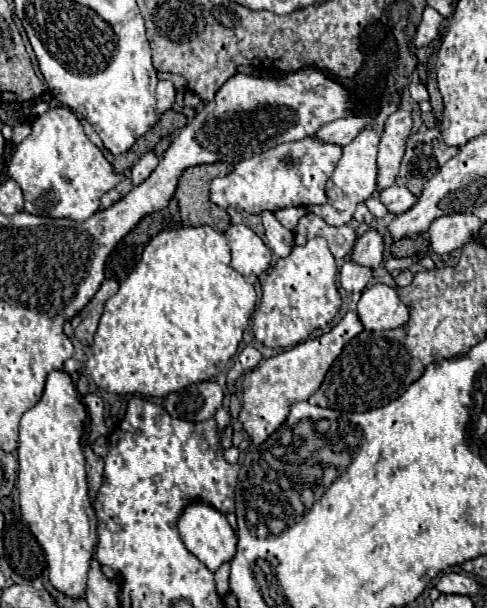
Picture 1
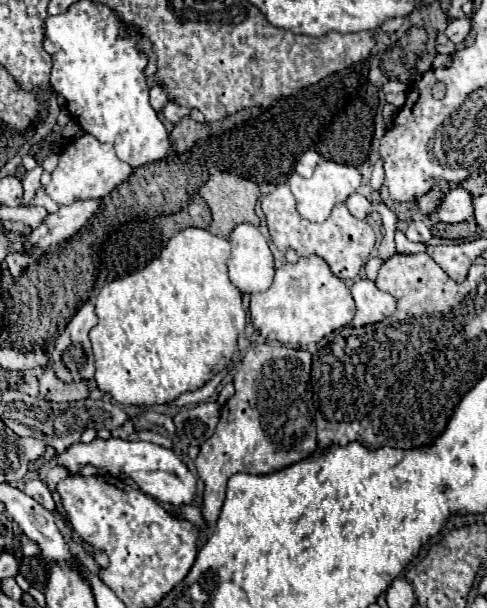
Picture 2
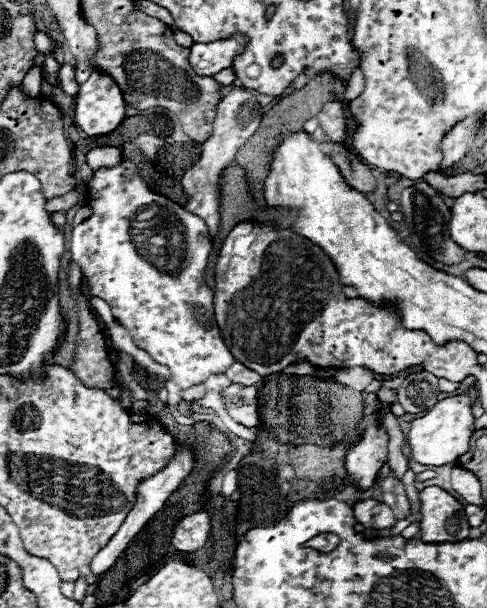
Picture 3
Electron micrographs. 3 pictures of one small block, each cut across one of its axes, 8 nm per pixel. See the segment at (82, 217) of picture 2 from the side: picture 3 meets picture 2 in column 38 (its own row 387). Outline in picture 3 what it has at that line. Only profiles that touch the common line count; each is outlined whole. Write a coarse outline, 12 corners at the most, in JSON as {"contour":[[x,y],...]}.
{"contour":[[230,384],[224,408],[236,422],[256,428],[258,388]]}

